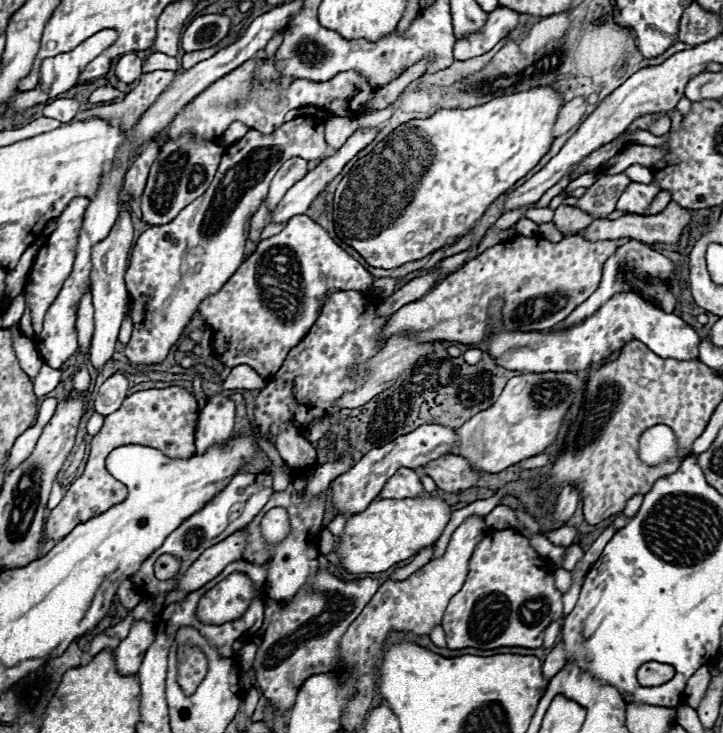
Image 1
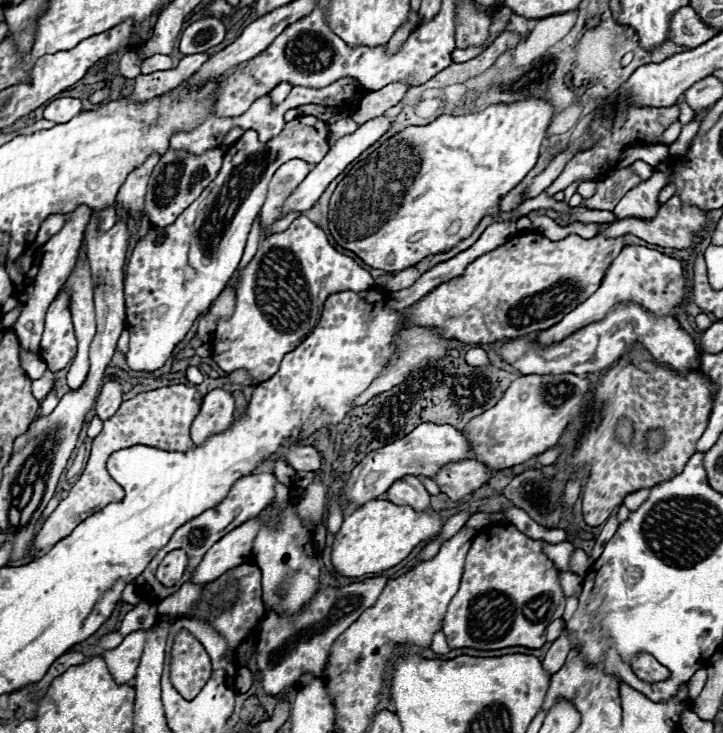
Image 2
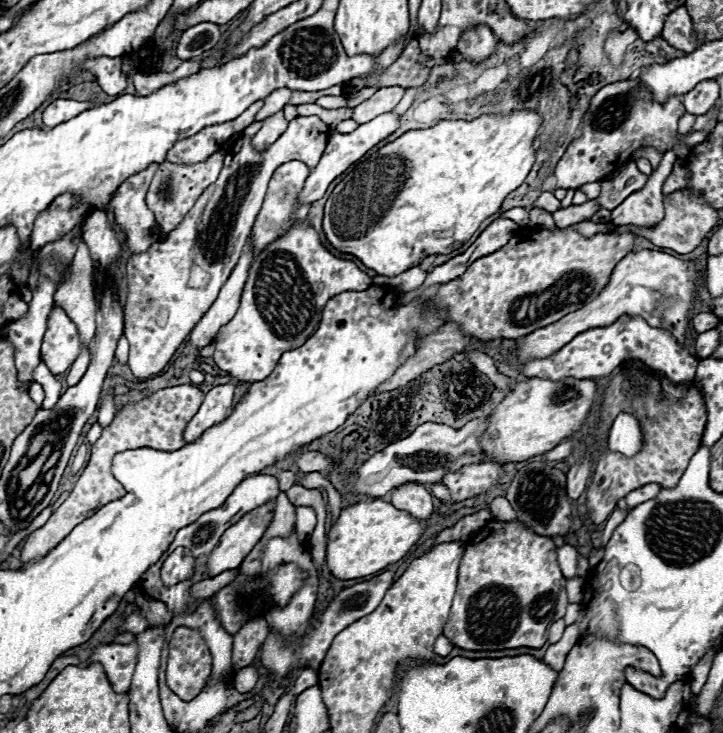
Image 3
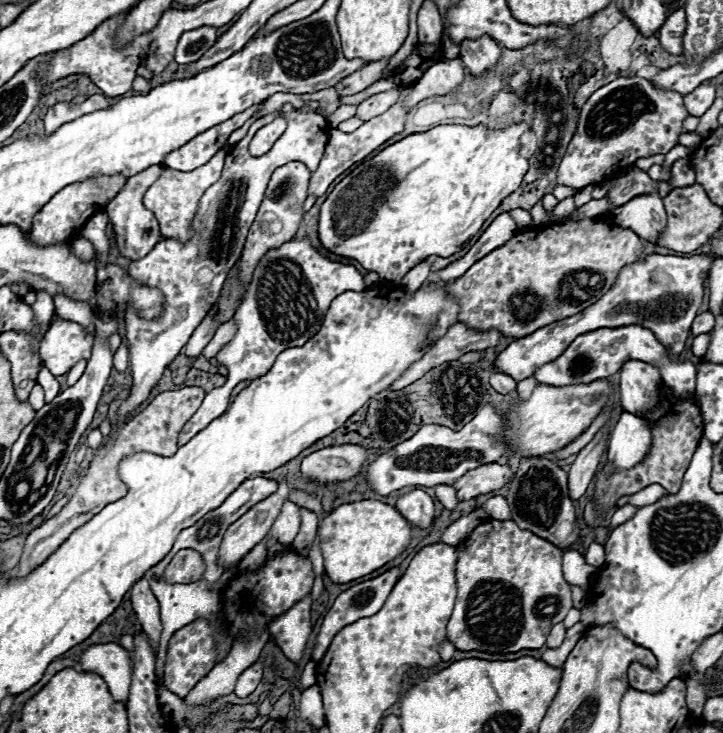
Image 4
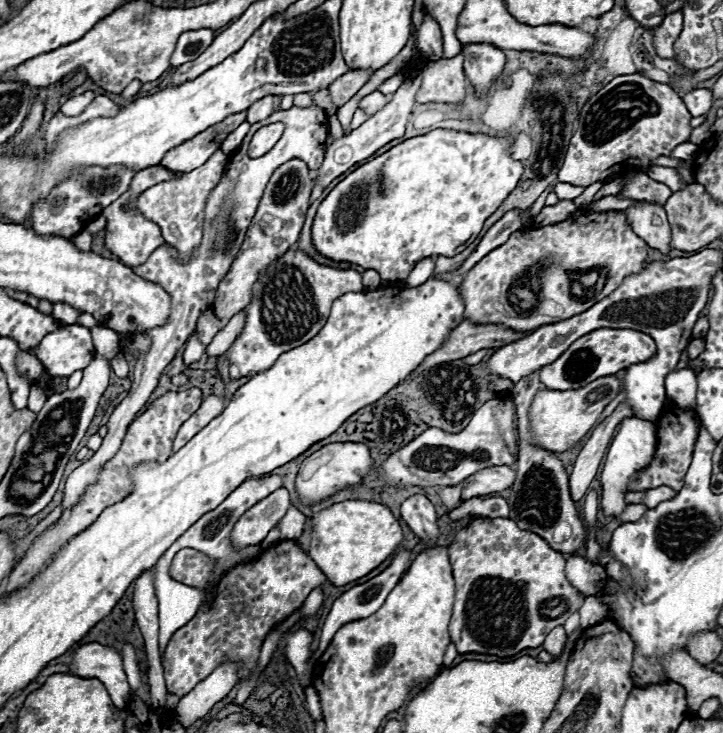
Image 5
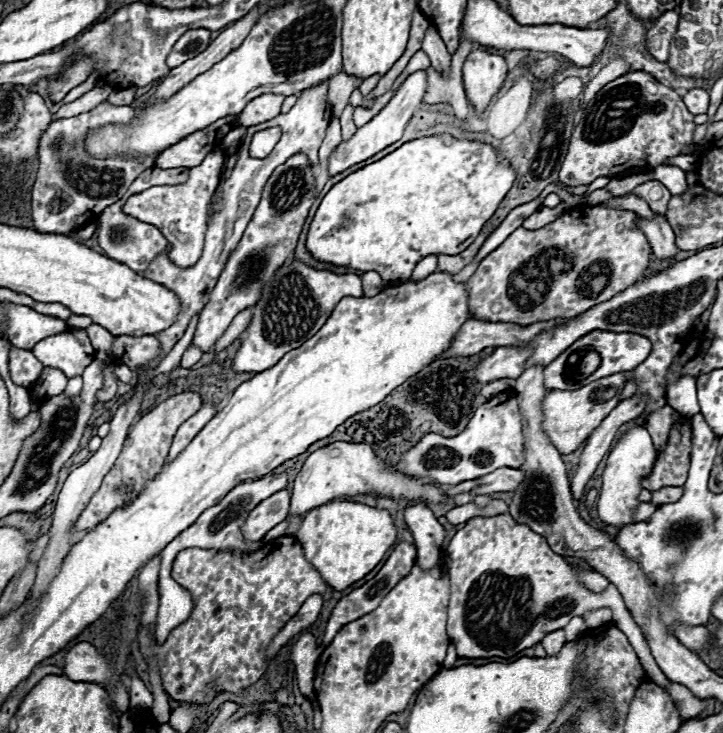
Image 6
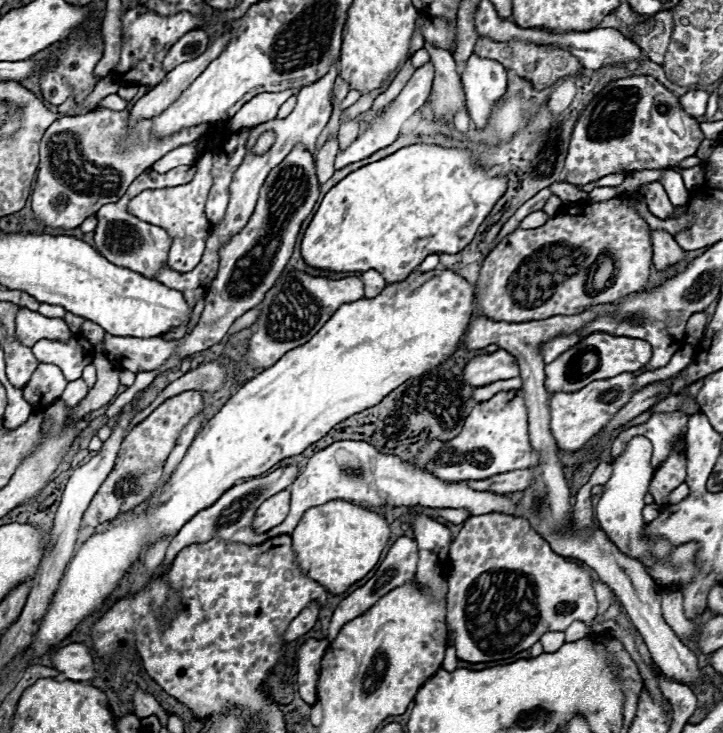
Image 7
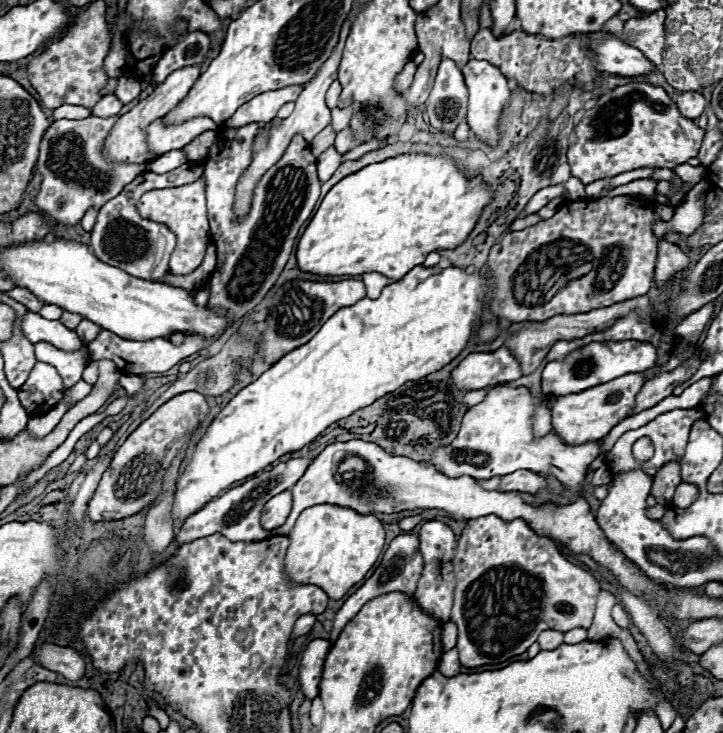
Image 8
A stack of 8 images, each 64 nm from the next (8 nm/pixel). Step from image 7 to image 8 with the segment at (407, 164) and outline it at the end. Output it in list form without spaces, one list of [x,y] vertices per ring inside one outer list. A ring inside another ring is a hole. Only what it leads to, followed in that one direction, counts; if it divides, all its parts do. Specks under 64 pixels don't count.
[[[400,154],[396,158],[370,164],[342,178],[324,196],[298,242],[296,264],[302,272],[318,276],[362,276],[364,272],[378,272],[390,280],[400,280],[414,266],[420,266],[430,252],[452,250],[472,232],[494,192],[482,184],[480,178],[476,180],[478,184],[468,190],[470,182],[472,180],[456,168],[454,160],[442,156]]]

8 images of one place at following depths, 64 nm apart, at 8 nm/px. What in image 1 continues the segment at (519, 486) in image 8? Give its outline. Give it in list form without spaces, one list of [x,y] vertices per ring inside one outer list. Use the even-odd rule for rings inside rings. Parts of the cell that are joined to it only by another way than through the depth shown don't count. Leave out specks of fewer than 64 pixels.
[[[442,456],[424,468],[424,474],[434,478],[440,490],[444,492],[464,492],[476,484],[482,476],[480,470],[474,470],[468,460],[462,456]]]

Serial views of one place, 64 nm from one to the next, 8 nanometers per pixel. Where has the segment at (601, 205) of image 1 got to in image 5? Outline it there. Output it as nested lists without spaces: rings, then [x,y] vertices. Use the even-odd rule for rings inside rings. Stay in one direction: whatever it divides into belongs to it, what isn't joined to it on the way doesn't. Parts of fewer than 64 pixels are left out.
[[[640,172],[636,178],[632,178],[624,186],[624,190],[618,194],[618,198],[634,198],[634,200],[640,200],[640,202],[664,206],[664,200],[668,200],[670,194],[672,194],[672,190],[666,184],[654,182],[644,172]]]

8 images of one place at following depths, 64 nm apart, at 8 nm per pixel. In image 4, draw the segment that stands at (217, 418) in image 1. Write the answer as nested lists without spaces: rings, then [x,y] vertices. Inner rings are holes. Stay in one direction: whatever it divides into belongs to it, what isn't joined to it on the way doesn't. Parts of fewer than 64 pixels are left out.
[[[294,238],[280,248],[270,250],[254,270],[244,302],[234,314],[238,322],[236,336],[216,356],[216,360],[228,368],[228,380],[222,388],[214,388],[206,394],[198,412],[180,430],[178,446],[184,446],[196,432],[204,430],[216,416],[222,416],[228,410],[230,392],[240,380],[264,376],[280,352],[306,344],[320,330],[328,304],[332,304],[338,294],[346,290],[362,292],[364,288],[364,278],[354,266],[326,260],[306,238]]]

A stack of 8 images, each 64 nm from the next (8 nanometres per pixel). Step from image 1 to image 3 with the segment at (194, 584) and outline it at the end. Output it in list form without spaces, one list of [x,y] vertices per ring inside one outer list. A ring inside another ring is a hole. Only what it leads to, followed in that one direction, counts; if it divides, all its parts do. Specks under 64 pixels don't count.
[[[276,498],[248,512],[248,516],[242,516],[236,524],[232,524],[232,528],[224,532],[224,536],[220,538],[218,546],[214,548],[208,560],[208,570],[212,576],[218,576],[224,570],[238,568],[242,564],[242,560],[258,544],[258,540],[270,526],[274,508],[276,508]]]

